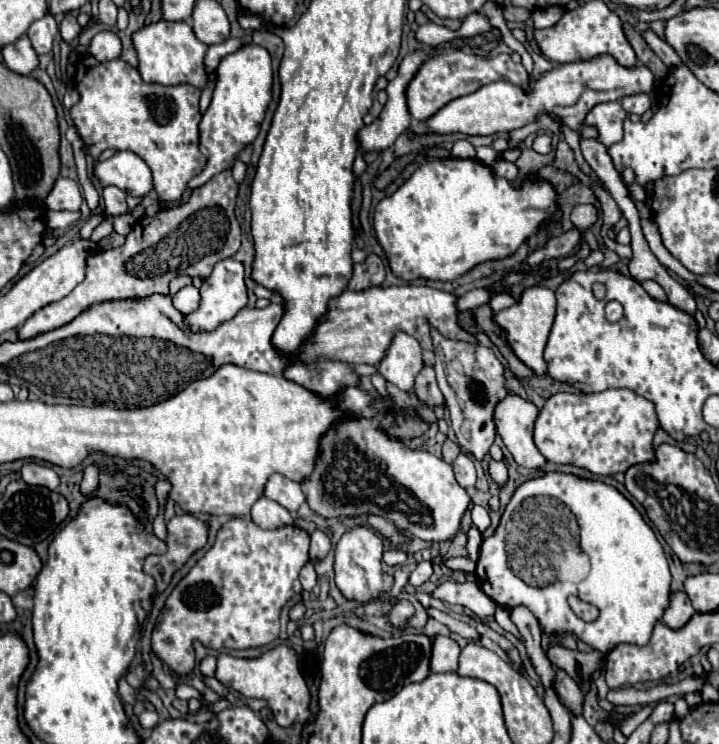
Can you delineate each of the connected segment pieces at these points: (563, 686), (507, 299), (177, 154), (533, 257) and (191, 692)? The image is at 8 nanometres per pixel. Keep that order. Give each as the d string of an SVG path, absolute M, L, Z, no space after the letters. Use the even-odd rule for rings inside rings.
M555 669L555 681L553 681L553 689L559 695L559 699L569 707L571 713L581 715L581 705L583 705L583 693L579 689L579 685L563 671L563 669Z
M493 293L491 299L489 299L489 305L491 305L491 309L493 309L495 313L501 311L501 309L511 307L513 303L515 303L515 299L513 299L509 293Z
M83 55L79 59L77 69L77 91L79 103L71 107L69 115L79 131L83 147L87 155L95 161L99 159L101 151L115 149L115 151L133 151L139 155L153 173L153 189L163 201L175 203L185 193L185 185L191 177L199 175L205 167L205 157L199 153L199 95L201 89L193 85L161 85L161 83L145 83L135 67L125 63L123 59L113 59L109 63L99 63L93 55Z
M565 231L565 233L561 233L559 237L551 237L545 247L533 251L533 253L527 257L527 263L535 267L535 265L541 265L541 263L547 261L547 259L565 257L565 255L569 255L569 253L577 247L579 239L581 239L579 231Z
M178 684L175 690L176 697L181 700L190 700L191 698L202 699L203 696L193 687L187 684Z

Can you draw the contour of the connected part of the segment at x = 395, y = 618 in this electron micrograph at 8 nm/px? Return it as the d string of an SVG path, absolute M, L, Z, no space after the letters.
M393 601L393 609L391 609L391 613L389 613L389 617L391 617L391 621L395 623L395 625L403 625L411 615L413 615L413 605L409 603L409 601L401 601L401 603L395 603Z

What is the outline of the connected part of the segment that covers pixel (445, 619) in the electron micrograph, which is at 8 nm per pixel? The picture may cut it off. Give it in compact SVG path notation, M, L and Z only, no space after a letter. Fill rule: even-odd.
M427 607L427 615L441 621L441 623L445 623L453 633L457 633L457 635L469 639L469 641L479 641L481 639L481 635L475 631L475 627L471 627L471 625L467 625L463 621L457 621L457 619L453 619L453 617L449 617L449 615L433 609L433 607Z

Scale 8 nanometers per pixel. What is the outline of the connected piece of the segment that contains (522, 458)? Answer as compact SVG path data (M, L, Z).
M511 391L497 403L493 413L497 435L503 439L515 463L527 469L537 469L547 461L533 443L533 423L537 415L539 409L535 407L535 403L521 399Z

